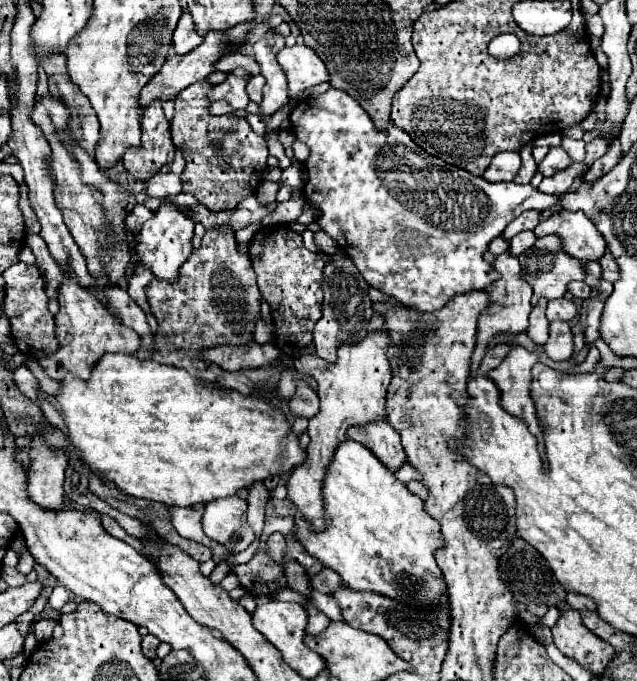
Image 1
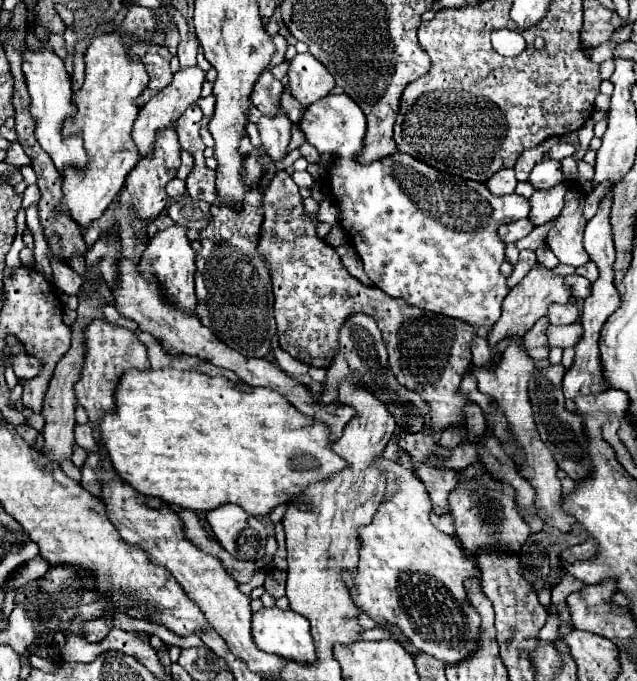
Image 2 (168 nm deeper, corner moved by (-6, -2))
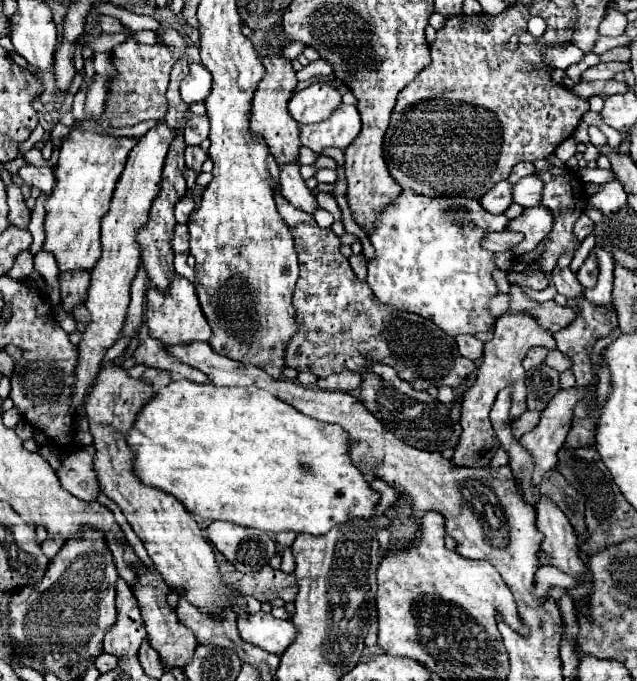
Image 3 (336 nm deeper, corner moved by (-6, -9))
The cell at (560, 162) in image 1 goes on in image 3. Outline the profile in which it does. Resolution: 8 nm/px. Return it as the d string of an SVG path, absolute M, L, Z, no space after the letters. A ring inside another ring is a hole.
M534 173L530 177L520 179L514 185L514 201L522 207L534 207L542 201L542 191L544 191L544 181Z

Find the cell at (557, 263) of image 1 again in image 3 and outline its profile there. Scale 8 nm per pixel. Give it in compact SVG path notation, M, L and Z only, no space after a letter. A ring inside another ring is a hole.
M520 311L520 313L504 313L498 317L496 321L496 329L494 329L494 337L492 341L488 341L484 345L484 363L478 369L476 381L472 383L472 387L466 389L464 399L462 399L462 435L458 439L456 445L456 453L452 457L452 463L456 465L464 465L464 467L484 467L488 461L466 461L466 459L490 459L496 449L500 447L500 443L496 441L496 435L492 431L490 425L490 409L492 403L496 399L496 393L508 385L512 385L512 419L518 419L524 411L526 411L526 401L524 401L524 367L522 367L522 359L526 355L526 351L532 345L542 345L546 349L556 349L556 343L552 333L544 327L540 327L540 323L536 321L534 315L530 315L528 311Z

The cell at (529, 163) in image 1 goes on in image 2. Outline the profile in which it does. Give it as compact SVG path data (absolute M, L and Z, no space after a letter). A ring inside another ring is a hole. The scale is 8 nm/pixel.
M548 138L548 142L542 142L540 146L534 146L532 150L524 150L524 154L520 154L514 170L516 170L516 178L520 182L524 182L528 178L528 174L532 172L534 164L538 164L552 148L552 138Z

